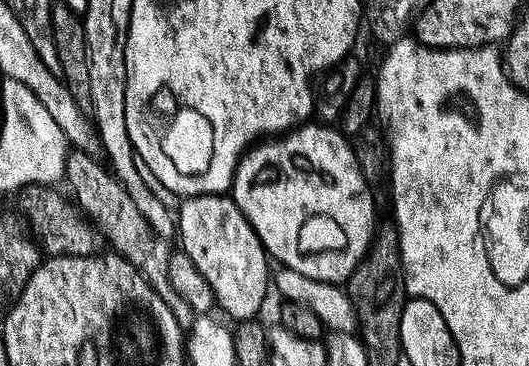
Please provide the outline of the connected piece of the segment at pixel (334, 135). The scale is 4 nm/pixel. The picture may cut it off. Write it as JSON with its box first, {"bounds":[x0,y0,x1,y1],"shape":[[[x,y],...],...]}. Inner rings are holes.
{"bounds":[232,124,376,284],"shape":[[[303,124],[281,136],[275,137],[273,140],[262,140],[249,147],[246,153],[242,155],[240,161],[238,161],[238,167],[234,173],[232,197],[235,204],[240,208],[240,212],[244,212],[248,224],[252,224],[252,228],[256,232],[258,239],[261,240],[262,247],[265,248],[267,255],[275,263],[278,261],[278,264],[283,267],[295,269],[296,272],[303,273],[304,276],[311,277],[312,280],[342,284],[352,276],[352,272],[362,262],[364,255],[369,252],[374,240],[376,229],[376,221],[374,222],[374,194],[370,191],[373,189],[371,183],[367,182],[360,172],[360,164],[354,155],[351,139],[343,134],[341,129],[335,128],[333,125],[310,125]]]}

